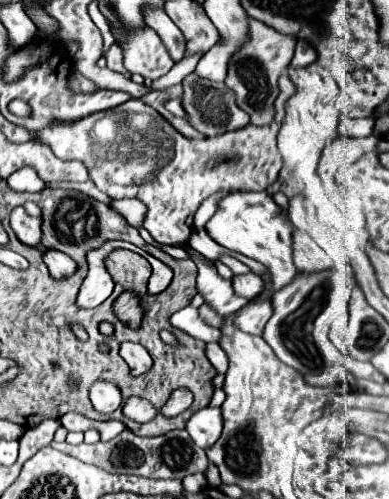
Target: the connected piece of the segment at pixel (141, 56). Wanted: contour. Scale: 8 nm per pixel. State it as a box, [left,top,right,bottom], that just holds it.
[112,28,174,78]

